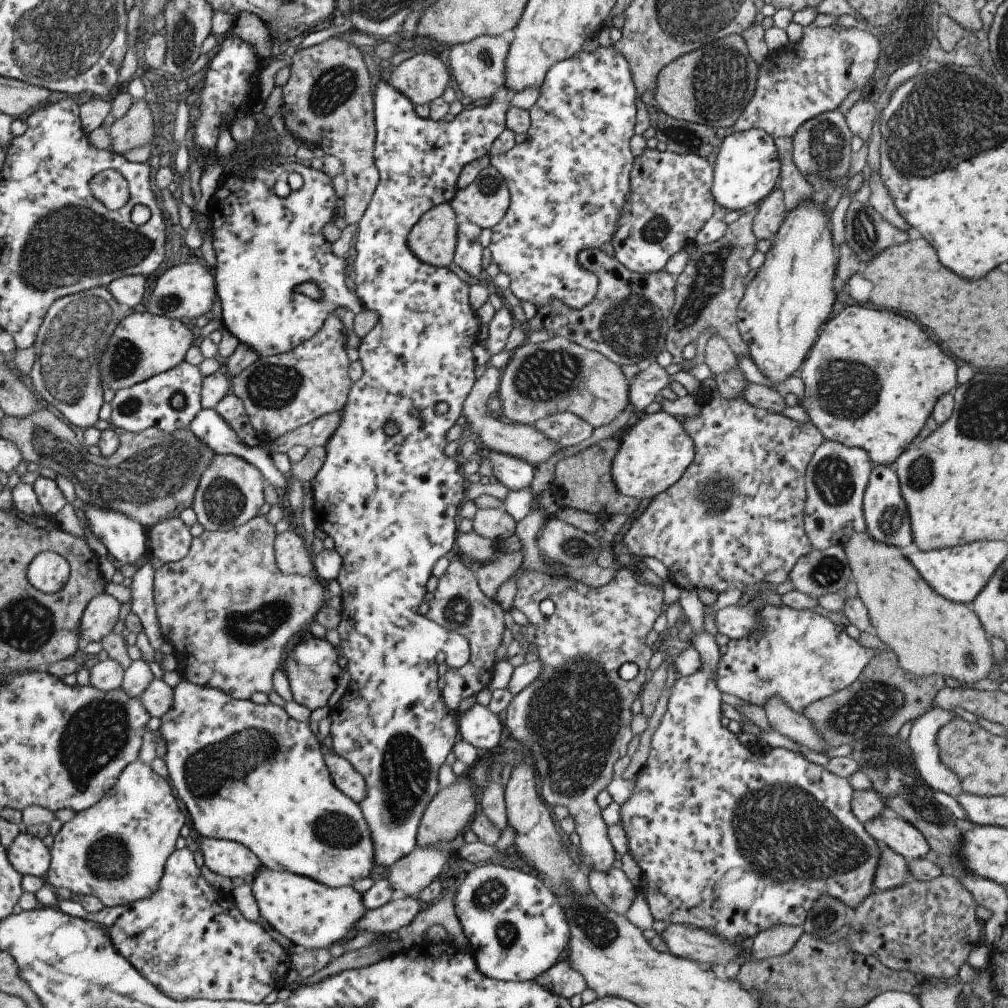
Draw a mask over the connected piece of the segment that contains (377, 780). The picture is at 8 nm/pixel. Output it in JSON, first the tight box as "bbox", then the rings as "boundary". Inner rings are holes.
{"bbox":[310,70,512,868],"boundary":[[[380,70],[378,71],[378,78],[376,80],[373,91],[373,110],[374,110],[374,126],[376,135],[373,145],[373,162],[378,172],[378,183],[376,184],[371,200],[363,212],[363,216],[357,221],[357,231],[354,233],[354,244],[352,247],[352,268],[353,268],[353,284],[355,284],[355,296],[359,298],[363,310],[375,312],[377,314],[377,322],[373,326],[373,330],[369,330],[357,347],[357,358],[363,374],[359,380],[353,381],[349,392],[347,392],[347,402],[340,408],[341,422],[337,424],[335,434],[331,434],[329,442],[325,444],[325,462],[317,471],[317,474],[310,480],[310,491],[312,494],[312,511],[314,512],[314,522],[316,527],[329,536],[333,540],[333,550],[335,554],[339,554],[341,558],[341,568],[339,574],[336,574],[335,580],[340,586],[341,595],[338,597],[341,600],[339,606],[339,624],[337,626],[337,634],[339,634],[340,645],[337,650],[341,656],[347,660],[346,666],[343,670],[349,672],[350,680],[348,682],[347,690],[343,696],[336,702],[336,704],[328,710],[327,716],[330,720],[330,748],[339,756],[346,760],[358,773],[363,777],[365,782],[365,798],[361,802],[357,802],[365,824],[369,828],[371,834],[371,842],[373,842],[373,864],[377,866],[389,868],[394,862],[403,858],[408,852],[411,852],[415,846],[416,830],[425,807],[431,798],[437,794],[439,786],[437,786],[437,770],[443,764],[445,756],[450,751],[456,741],[457,724],[455,724],[455,715],[447,710],[441,693],[437,689],[436,680],[438,678],[436,673],[435,654],[441,651],[445,654],[446,666],[448,668],[456,668],[463,666],[469,660],[469,647],[467,639],[459,636],[455,631],[448,631],[441,626],[437,626],[435,622],[427,620],[425,615],[417,614],[417,608],[421,604],[421,598],[425,596],[425,582],[431,576],[431,568],[437,562],[437,558],[445,556],[449,550],[453,549],[456,528],[455,524],[455,510],[465,499],[465,476],[461,472],[461,464],[453,458],[445,456],[445,445],[447,440],[447,430],[455,424],[455,420],[461,415],[461,404],[464,398],[475,382],[475,377],[472,376],[472,368],[474,366],[474,358],[470,353],[469,344],[473,344],[473,338],[478,338],[478,318],[476,311],[469,306],[467,298],[467,288],[471,282],[465,282],[459,279],[447,267],[429,266],[419,262],[411,250],[407,248],[407,234],[410,228],[419,220],[421,214],[431,207],[439,203],[449,203],[453,198],[457,188],[456,180],[460,170],[471,162],[472,159],[479,158],[483,154],[489,155],[491,144],[495,138],[501,134],[502,130],[506,129],[505,126],[505,113],[509,106],[509,99],[512,96],[511,90],[507,90],[502,86],[494,96],[488,100],[485,106],[475,106],[462,110],[459,114],[455,115],[452,122],[434,121],[431,119],[423,119],[415,114],[415,105],[409,102],[407,98],[399,92],[393,90],[387,80],[382,76],[380,77]],[[439,402],[445,402],[448,406],[447,412],[444,414],[436,414],[434,407]],[[393,422],[397,426],[397,432],[393,436],[387,436],[383,432],[385,424]]]}

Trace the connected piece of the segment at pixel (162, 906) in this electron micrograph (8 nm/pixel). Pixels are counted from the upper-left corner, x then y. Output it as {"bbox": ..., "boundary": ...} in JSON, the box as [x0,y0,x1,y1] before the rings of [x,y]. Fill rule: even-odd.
{"bbox":[56,847,290,1004],"boundary":[[[187,847],[175,849],[167,858],[159,888],[149,896],[123,906],[103,906],[99,912],[88,913],[77,898],[63,900],[56,898],[56,909],[86,921],[101,924],[111,938],[115,950],[126,958],[138,973],[147,979],[165,996],[176,1001],[209,999],[212,1001],[239,1001],[253,1004],[273,990],[278,991],[284,984],[285,975],[290,970],[290,957],[259,922],[249,922],[241,916],[231,899],[231,892],[217,890],[201,876],[195,866],[194,854]]]}

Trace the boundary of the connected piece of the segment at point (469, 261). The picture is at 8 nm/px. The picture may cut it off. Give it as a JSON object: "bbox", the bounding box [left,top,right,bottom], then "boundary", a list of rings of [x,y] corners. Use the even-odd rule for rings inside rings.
{"bbox":[452,219,485,280],"boundary":[[[459,219],[456,224],[456,242],[452,261],[473,280],[485,280],[481,268],[482,248],[477,240],[481,228]]]}

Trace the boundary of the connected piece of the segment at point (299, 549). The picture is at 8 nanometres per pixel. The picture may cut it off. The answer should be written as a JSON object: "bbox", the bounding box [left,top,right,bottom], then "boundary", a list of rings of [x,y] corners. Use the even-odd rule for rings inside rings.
{"bbox":[273,527,314,576],"boundary":[[[291,527],[277,534],[273,540],[273,558],[281,574],[314,576],[311,556],[305,550],[303,540],[293,532]]]}

